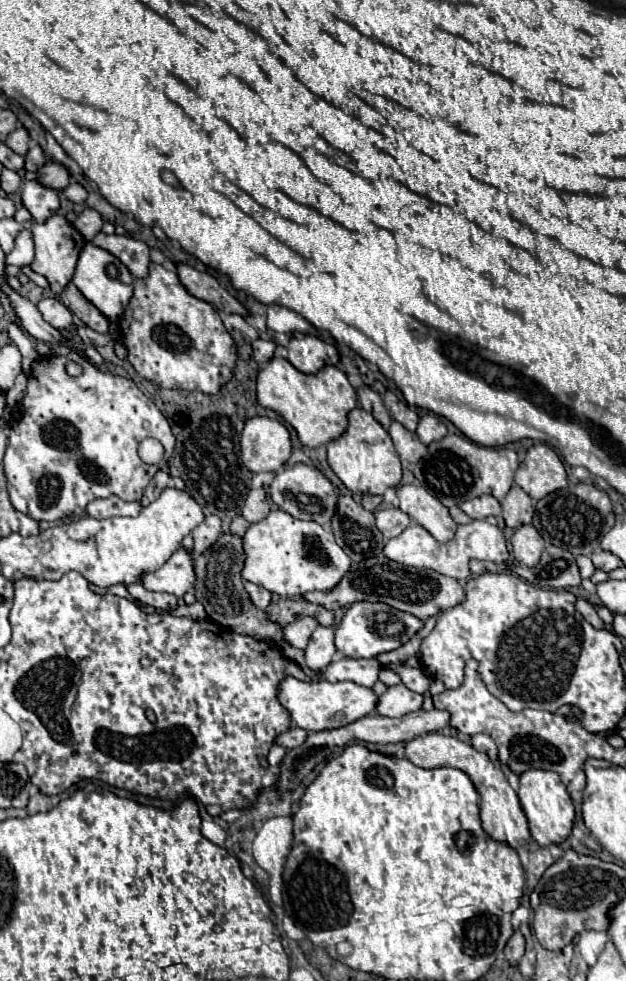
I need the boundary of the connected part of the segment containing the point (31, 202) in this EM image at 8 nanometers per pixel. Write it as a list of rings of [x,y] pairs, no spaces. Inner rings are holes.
[[[26,181],[20,189],[20,195],[22,195],[22,205],[30,211],[36,223],[46,223],[52,215],[56,215],[60,207],[58,193],[42,187],[38,181]]]

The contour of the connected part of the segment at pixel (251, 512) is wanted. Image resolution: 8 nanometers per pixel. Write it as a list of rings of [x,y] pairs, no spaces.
[[[252,489],[248,493],[248,499],[244,503],[244,509],[242,509],[242,515],[248,523],[258,523],[262,519],[266,519],[270,513],[270,505],[268,505],[268,499],[266,499],[266,493],[264,489]]]

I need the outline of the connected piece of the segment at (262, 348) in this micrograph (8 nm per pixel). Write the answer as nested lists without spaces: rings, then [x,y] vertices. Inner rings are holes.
[[[258,339],[252,343],[252,349],[254,349],[254,359],[260,367],[266,367],[268,361],[274,357],[274,349],[276,349],[276,343],[274,341],[264,341],[264,339]]]

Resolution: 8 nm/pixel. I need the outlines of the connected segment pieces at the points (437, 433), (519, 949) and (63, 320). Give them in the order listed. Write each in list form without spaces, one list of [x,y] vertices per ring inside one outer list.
[[[432,413],[422,415],[418,429],[416,429],[416,433],[424,445],[430,445],[432,441],[440,441],[446,435],[446,431],[448,431],[446,423],[438,415],[432,415]]]
[[[516,929],[516,931],[514,931],[514,935],[510,937],[508,945],[504,947],[506,959],[508,959],[512,965],[518,965],[518,961],[522,959],[522,955],[524,955],[524,945],[526,945],[524,935],[520,933],[520,929]]]
[[[44,297],[38,301],[36,307],[42,313],[42,317],[56,329],[68,329],[72,325],[72,313],[68,307],[64,307],[60,299]]]

